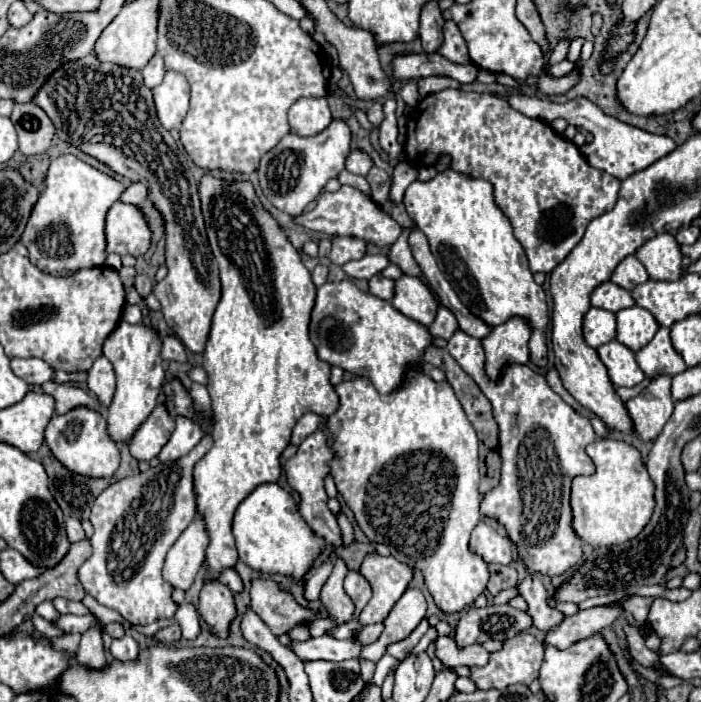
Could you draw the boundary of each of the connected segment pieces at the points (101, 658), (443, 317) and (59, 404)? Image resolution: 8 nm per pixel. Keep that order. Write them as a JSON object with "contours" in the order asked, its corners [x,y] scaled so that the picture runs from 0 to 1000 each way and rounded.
{"contours":[[[[127,895],[118,909],[116,920],[110,929],[110,943],[113,949],[121,949],[127,954],[150,954],[153,940],[150,940],[150,926],[144,915],[144,895]]],[[[626,433],[626,442],[623,442],[623,450],[621,450],[621,456],[618,456],[618,462],[612,464],[612,470],[618,473],[618,479],[629,479],[629,481],[643,481],[646,479],[646,473],[652,470],[655,464],[652,464],[652,456],[649,456],[649,450],[635,439],[635,436],[629,436]]],[[[67,544],[58,550],[61,558],[73,561],[78,567],[78,587],[81,590],[96,590],[104,581],[121,578],[130,584],[144,584],[141,570],[130,567],[118,553],[104,550],[104,547],[81,547],[81,544]]]]}

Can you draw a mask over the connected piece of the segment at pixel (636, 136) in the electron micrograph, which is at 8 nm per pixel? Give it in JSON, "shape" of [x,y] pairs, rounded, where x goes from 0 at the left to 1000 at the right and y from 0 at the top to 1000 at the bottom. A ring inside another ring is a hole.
{"shape":[[[735,131],[723,142],[735,157],[740,157],[743,162],[749,162],[755,168],[769,168],[775,174],[786,174],[792,168],[806,168],[809,177],[817,177],[823,182],[832,182],[832,185],[843,188],[849,194],[849,199],[829,211],[832,222],[837,225],[837,231],[843,236],[849,236],[854,242],[863,242],[866,248],[872,248],[872,251],[877,251],[883,256],[892,256],[903,245],[920,242],[923,236],[929,236],[940,225],[951,222],[963,211],[963,202],[957,197],[926,191],[926,188],[920,188],[914,182],[897,179],[897,177],[892,177],[892,174],[886,174],[886,171],[880,171],[874,165],[866,165],[854,151],[849,151],[837,140],[820,140],[815,145],[806,145],[806,148],[792,148],[792,145],[783,145],[783,142],[769,140],[769,137],[755,140],[755,137],[746,137],[743,131]]]}

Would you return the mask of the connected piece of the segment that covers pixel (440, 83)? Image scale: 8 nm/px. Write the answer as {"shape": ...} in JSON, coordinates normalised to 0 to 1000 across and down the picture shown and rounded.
{"shape":[[[638,108],[601,111],[595,121],[601,140],[606,140],[609,134],[618,134],[618,131],[629,131],[632,125],[658,125],[658,120],[652,114],[643,114]]]}

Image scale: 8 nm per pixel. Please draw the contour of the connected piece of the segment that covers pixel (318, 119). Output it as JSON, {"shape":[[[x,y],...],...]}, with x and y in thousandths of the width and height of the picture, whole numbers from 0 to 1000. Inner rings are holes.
{"shape":[[[466,137],[455,140],[427,140],[412,154],[412,179],[418,188],[429,194],[444,194],[449,188],[458,188],[472,174],[472,157]]]}

